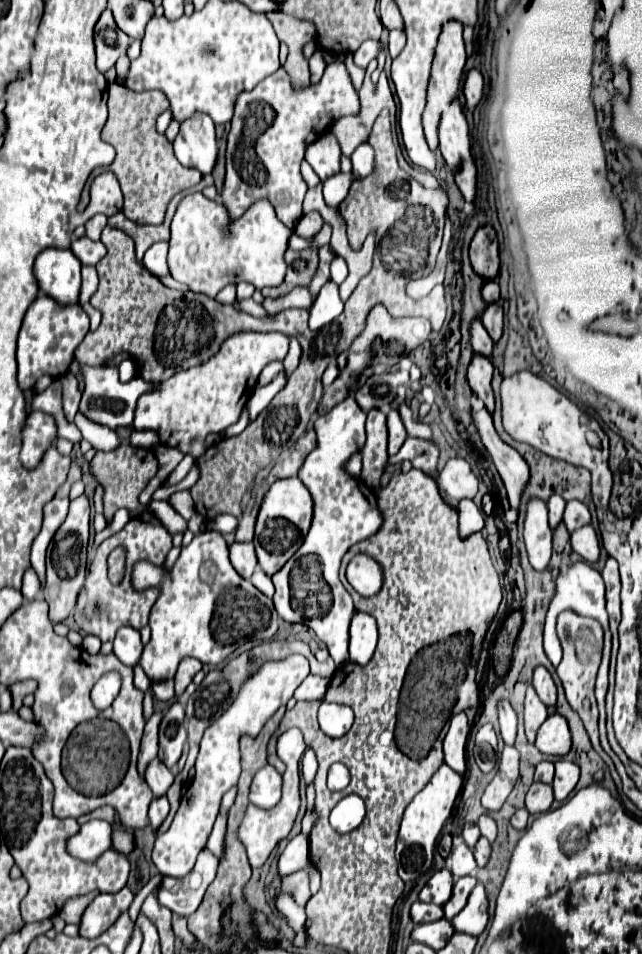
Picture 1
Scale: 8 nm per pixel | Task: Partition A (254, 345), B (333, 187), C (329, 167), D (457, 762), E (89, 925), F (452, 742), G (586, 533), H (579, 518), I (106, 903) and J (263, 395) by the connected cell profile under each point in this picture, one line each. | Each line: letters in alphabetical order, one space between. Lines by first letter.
A
B
C
D F
E I
G
H
J

